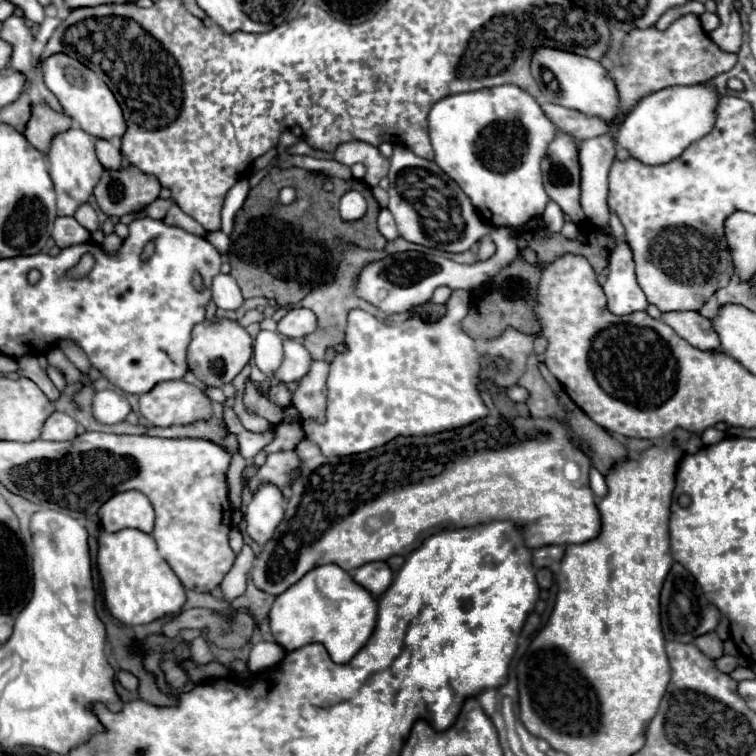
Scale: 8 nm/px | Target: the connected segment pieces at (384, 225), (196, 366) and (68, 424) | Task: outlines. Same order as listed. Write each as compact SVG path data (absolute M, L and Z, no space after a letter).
M386 208L380 210L380 216L378 216L378 230L380 230L380 234L382 234L388 242L394 242L394 240L400 236L400 234L398 234L398 228L396 228L396 222L394 222L392 214L390 214Z
M214 320L200 322L192 330L192 342L188 346L188 368L206 386L224 386L234 380L234 376L248 364L252 356L252 338L236 320Z
M54 412L44 422L42 440L72 440L74 436L76 436L76 422L64 412Z

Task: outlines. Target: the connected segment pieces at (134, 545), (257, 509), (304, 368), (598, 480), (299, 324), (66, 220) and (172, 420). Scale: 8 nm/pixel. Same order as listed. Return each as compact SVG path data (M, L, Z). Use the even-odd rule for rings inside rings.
M134 528L102 532L98 536L98 572L104 584L104 600L110 614L124 624L150 624L166 614L178 614L184 606L184 586L168 562L158 554L150 534Z
M260 486L244 514L248 536L258 544L272 540L284 518L284 506L286 502L276 486Z
M284 340L284 362L278 368L276 376L284 384L294 384L300 378L304 378L304 374L308 374L310 364L312 356L302 344L298 344L296 340Z
M594 468L592 472L590 472L590 488L594 490L594 494L598 496L598 498L604 498L606 494L608 494L608 486L606 486L606 478Z
M290 308L278 322L278 332L286 338L304 338L316 330L316 316L306 308Z
M64 216L64 218L56 220L52 238L54 238L58 248L68 248L68 246L74 246L74 244L88 242L91 239L91 233L80 226L74 218Z
M184 380L160 382L150 392L142 394L140 396L140 414L152 426L186 426L186 424L214 418L214 410L212 410L210 400L206 398L206 394Z

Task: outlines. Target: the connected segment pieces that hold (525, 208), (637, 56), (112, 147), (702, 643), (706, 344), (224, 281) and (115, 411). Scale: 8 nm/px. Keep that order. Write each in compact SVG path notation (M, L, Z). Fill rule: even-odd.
M496 86L442 98L432 106L428 126L434 162L460 186L488 224L518 228L542 216L550 198L542 186L540 160L556 128L528 92L518 86Z
M682 14L664 32L656 28L632 30L620 50L620 66L610 70L610 78L620 92L622 114L646 94L668 86L694 86L728 72L736 64L734 54L724 54L702 30L696 14Z
M96 140L96 156L106 170L120 170L122 168L122 156L120 156L120 150L114 142Z
M710 632L710 634L704 634L704 636L696 638L696 646L704 654L708 654L708 658L712 658L712 660L718 660L724 654L724 642L718 638L716 632Z
M668 312L660 318L664 324L672 326L674 332L684 338L688 344L692 344L698 350L704 352L718 352L720 350L720 338L712 326L710 320L706 320L698 312Z
M220 272L214 276L214 280L212 280L212 302L224 310L236 310L242 306L244 298L240 294L236 280L230 274Z
M100 390L94 396L92 410L94 410L94 418L98 422L116 424L116 422L122 422L126 418L126 414L130 412L130 404L116 390Z

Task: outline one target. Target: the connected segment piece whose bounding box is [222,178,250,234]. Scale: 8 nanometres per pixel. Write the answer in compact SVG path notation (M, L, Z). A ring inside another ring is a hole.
M240 178L226 194L226 200L224 200L224 208L222 208L222 230L226 234L232 232L232 224L234 224L234 214L240 210L240 206L244 204L246 196L248 196L248 180L246 178Z

